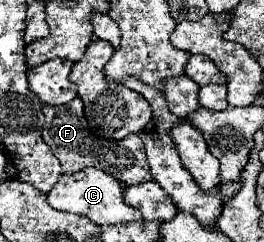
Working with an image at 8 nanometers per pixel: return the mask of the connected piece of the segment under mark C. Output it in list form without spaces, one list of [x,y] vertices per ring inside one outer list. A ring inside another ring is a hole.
[[[86,168],[76,174],[62,174],[56,186],[48,194],[48,204],[54,210],[64,210],[64,212],[86,216],[90,222],[98,226],[112,226],[112,224],[126,224],[126,222],[142,220],[142,214],[124,202],[122,190],[124,190],[124,184],[112,178],[110,174],[98,168]]]

